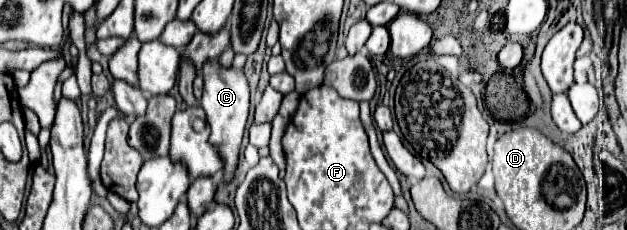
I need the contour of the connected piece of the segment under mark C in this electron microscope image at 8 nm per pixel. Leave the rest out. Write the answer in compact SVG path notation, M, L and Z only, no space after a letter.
M211 60L209 64L205 64L205 68L201 68L201 76L203 76L203 98L201 98L201 106L207 114L207 124L211 128L211 136L209 142L219 146L219 152L225 158L225 168L223 168L223 178L229 180L235 172L237 166L237 156L239 156L239 144L243 138L243 130L247 124L247 116L249 116L249 82L243 70L235 70L231 68L223 68L219 64L219 60Z

